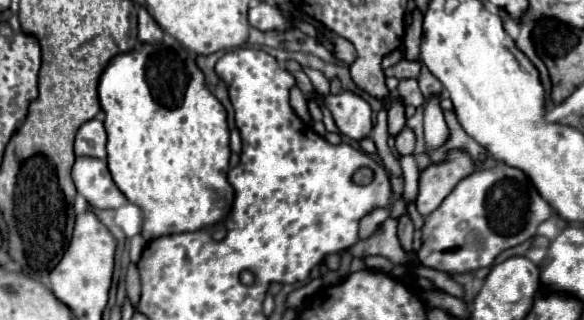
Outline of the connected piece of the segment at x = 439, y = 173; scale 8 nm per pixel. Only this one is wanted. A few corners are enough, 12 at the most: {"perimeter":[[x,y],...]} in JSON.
{"perimeter":[[463,149],[419,175],[417,211],[427,217],[475,171]]}

